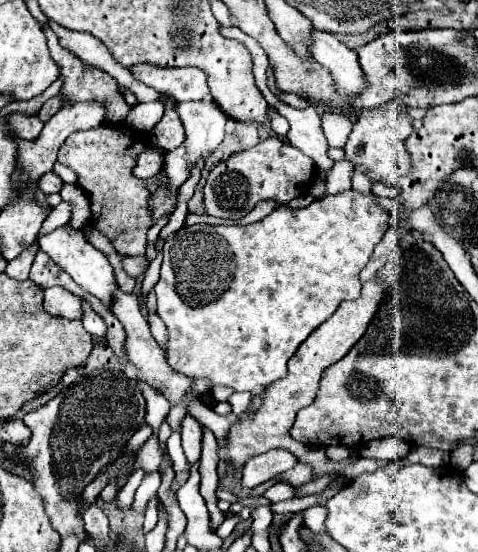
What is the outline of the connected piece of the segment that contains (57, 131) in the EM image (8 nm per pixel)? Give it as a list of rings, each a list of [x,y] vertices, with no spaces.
[[[78,101],[78,103],[66,103],[54,117],[50,117],[50,121],[44,125],[42,135],[30,143],[30,141],[20,141],[18,147],[18,165],[20,167],[20,179],[26,183],[34,183],[36,179],[40,179],[44,173],[52,171],[54,163],[56,163],[56,153],[60,149],[60,145],[66,141],[66,135],[74,133],[74,131],[82,131],[82,129],[94,129],[98,125],[102,125],[106,119],[106,105],[104,101]]]

